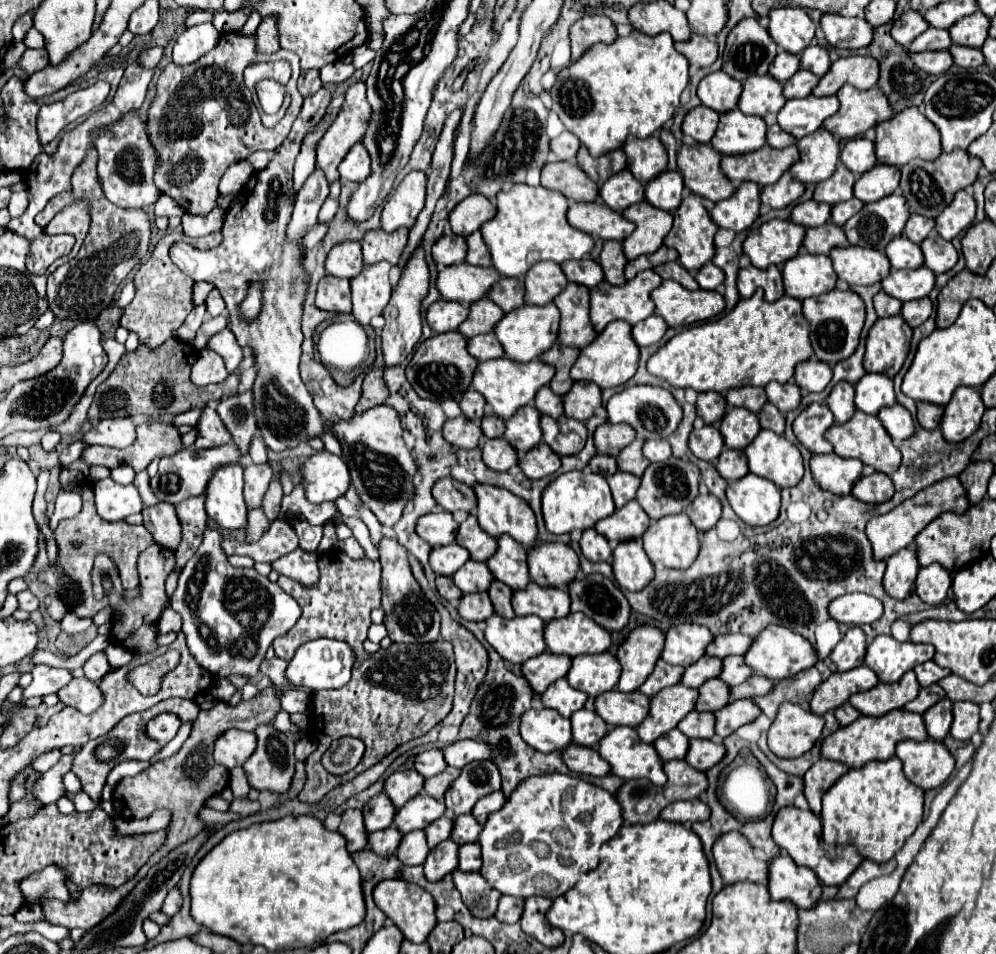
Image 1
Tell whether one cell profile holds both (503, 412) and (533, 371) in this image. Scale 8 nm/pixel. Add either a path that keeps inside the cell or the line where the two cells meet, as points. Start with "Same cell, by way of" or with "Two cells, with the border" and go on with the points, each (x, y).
Same cell, by way of (514, 395)

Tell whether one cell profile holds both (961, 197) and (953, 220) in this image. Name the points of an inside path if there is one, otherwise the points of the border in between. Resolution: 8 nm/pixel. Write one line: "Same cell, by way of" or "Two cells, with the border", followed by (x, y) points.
Same cell, by way of (955, 209)

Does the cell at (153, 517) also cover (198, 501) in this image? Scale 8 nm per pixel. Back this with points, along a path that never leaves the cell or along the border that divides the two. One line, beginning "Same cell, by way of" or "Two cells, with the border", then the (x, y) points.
Two cells, with the border (174, 551), (176, 551), (176, 548), (178, 548), (180, 542), (182, 541), (182, 525), (180, 524), (180, 519), (176, 514), (175, 505)

